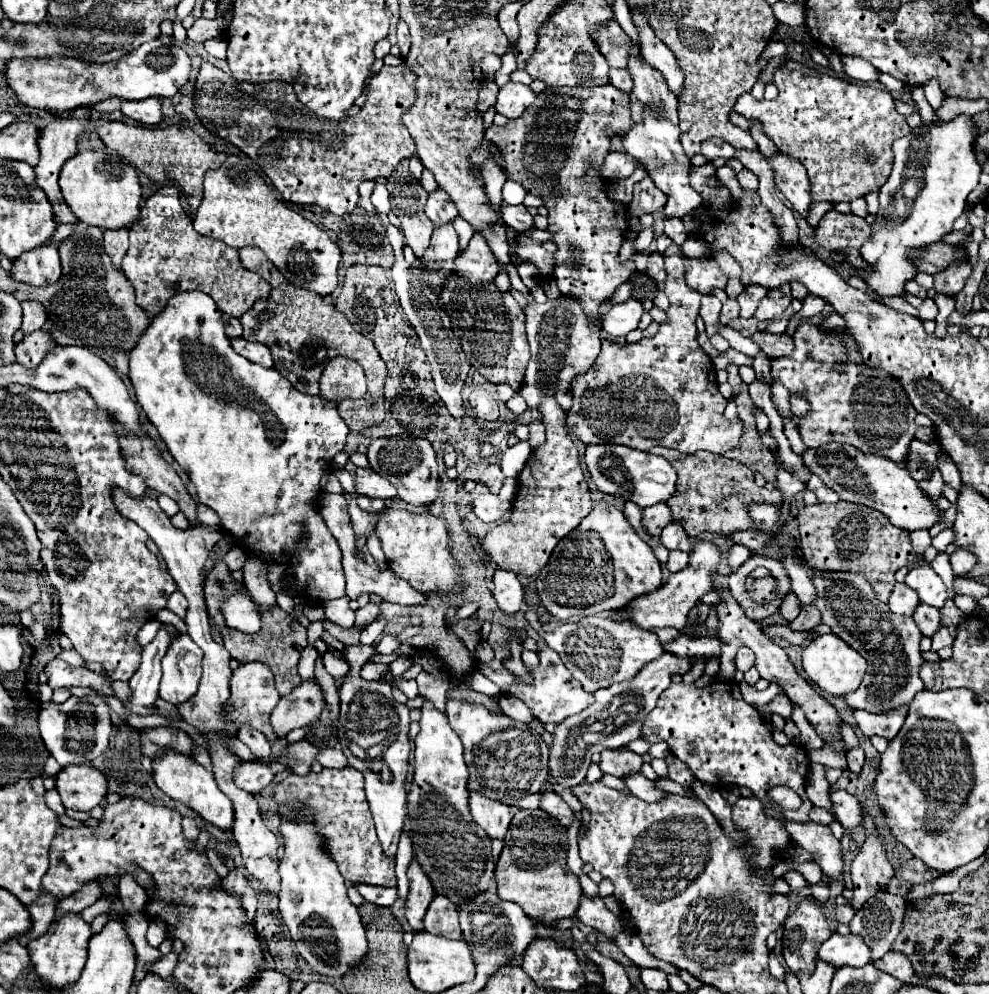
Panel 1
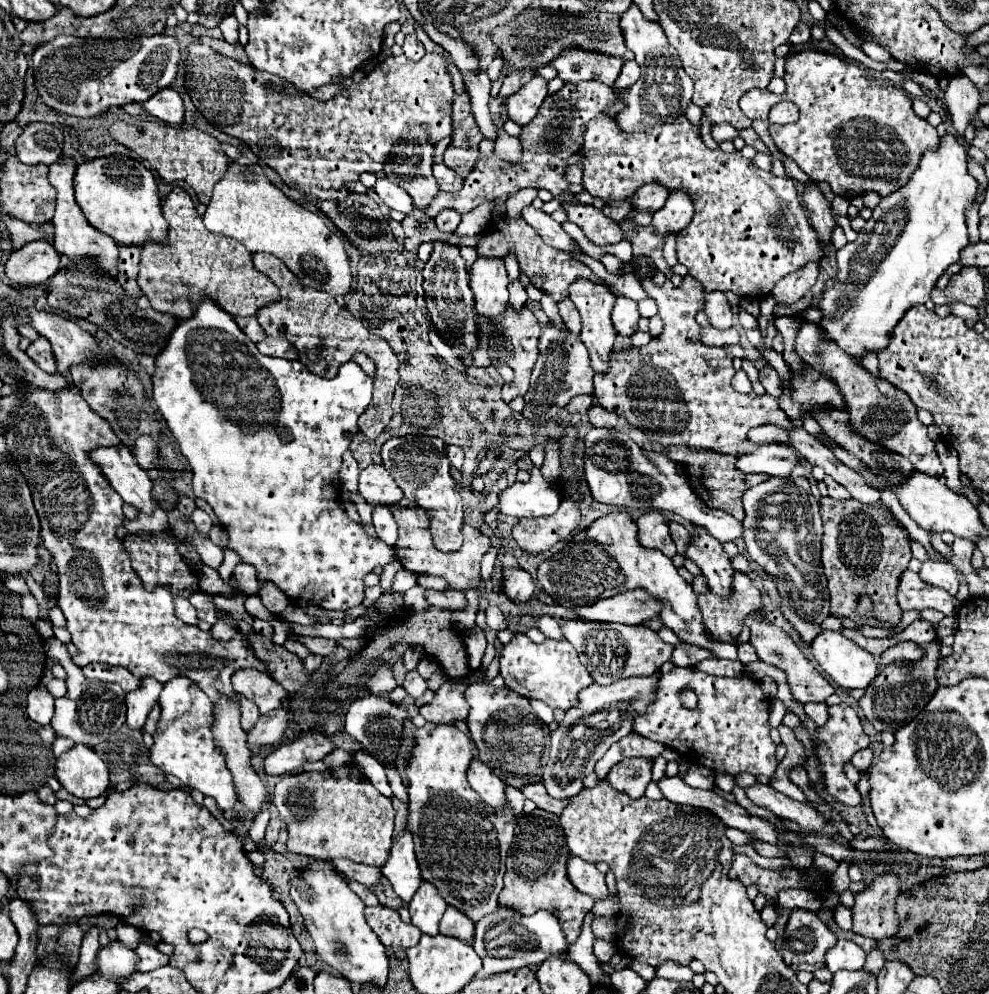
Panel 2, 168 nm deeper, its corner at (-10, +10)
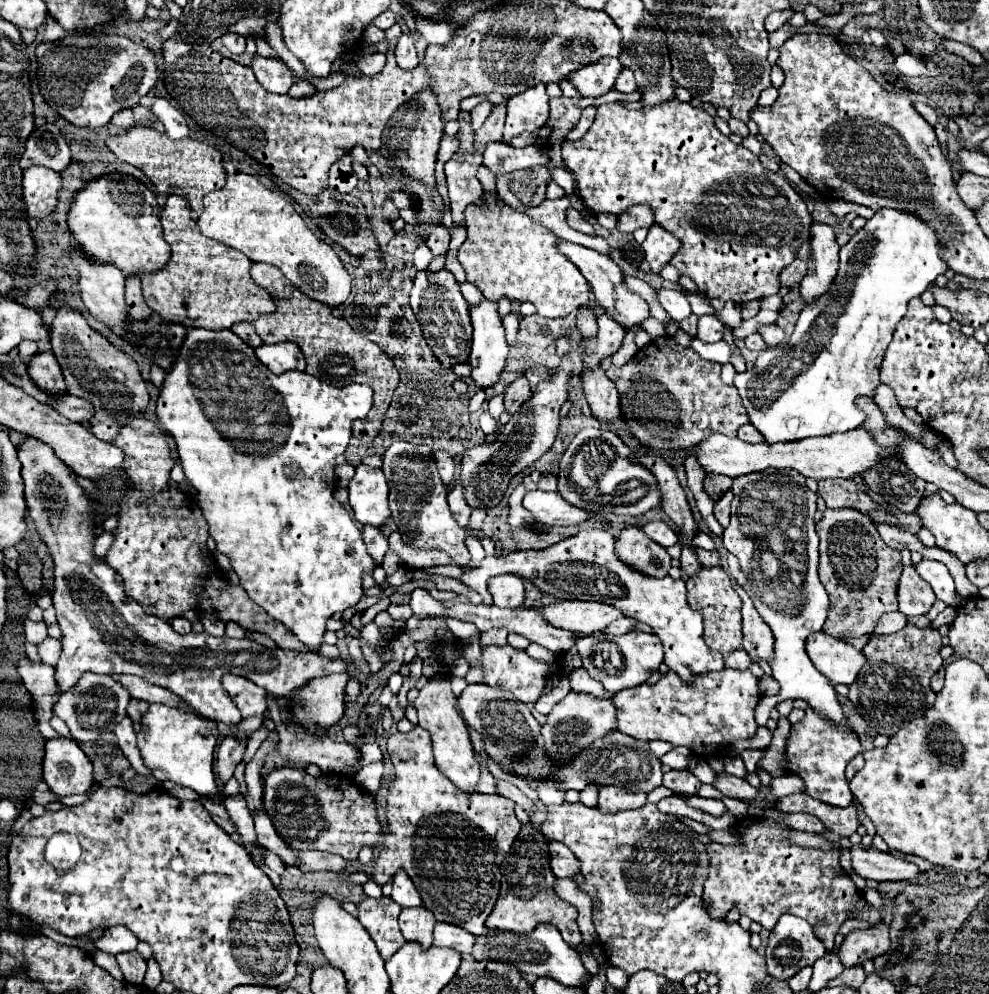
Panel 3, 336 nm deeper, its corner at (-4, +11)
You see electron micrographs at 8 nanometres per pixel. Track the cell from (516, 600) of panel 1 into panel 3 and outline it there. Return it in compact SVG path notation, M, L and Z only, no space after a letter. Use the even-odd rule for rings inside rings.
M500 574L488 580L488 592L500 608L520 608L524 602L524 580L516 574Z

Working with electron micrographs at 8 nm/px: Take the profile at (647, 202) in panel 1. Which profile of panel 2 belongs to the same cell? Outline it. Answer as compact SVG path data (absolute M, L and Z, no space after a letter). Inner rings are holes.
M646 183L642 185L634 197L632 197L632 207L640 209L640 211L658 211L666 199L668 199L670 191L666 191L666 187L662 187L660 183Z

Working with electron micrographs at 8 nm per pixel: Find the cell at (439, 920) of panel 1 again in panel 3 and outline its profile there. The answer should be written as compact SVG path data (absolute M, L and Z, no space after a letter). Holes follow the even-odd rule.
M436 922L436 928L434 928L434 944L436 946L452 948L460 954L470 954L474 942L476 942L476 938L472 934L468 934L464 928L452 926L446 922Z

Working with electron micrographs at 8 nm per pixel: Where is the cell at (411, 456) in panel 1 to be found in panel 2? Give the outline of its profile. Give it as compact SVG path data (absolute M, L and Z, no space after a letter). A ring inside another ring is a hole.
M406 435L392 437L382 445L382 463L394 481L402 487L410 505L430 509L432 523L430 531L434 537L434 545L440 551L456 551L462 545L462 499L456 489L456 481L450 475L450 461L446 455L446 443L438 437L426 435Z

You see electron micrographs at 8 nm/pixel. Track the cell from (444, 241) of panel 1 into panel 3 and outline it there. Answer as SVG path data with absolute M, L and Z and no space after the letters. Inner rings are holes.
M440 270L436 274L418 272L414 280L414 288L410 292L410 306L420 322L422 334L432 348L434 356L444 368L452 368L456 364L468 362L468 350L472 344L472 324L468 314L468 302L460 294L460 286L448 270Z

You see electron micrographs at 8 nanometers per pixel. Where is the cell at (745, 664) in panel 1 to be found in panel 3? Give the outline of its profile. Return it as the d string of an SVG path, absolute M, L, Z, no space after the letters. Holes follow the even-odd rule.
M734 650L724 654L724 668L734 668L734 670L746 670L752 664L752 658L744 650Z

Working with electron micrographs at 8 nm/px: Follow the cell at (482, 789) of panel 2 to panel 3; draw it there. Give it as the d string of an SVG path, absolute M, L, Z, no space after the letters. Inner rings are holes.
M434 676L430 678L422 688L418 698L412 702L412 706L418 712L418 724L430 732L432 736L432 750L434 750L434 762L438 770L454 782L464 792L474 792L476 782L480 778L480 768L476 754L472 750L468 730L464 726L464 720L458 716L454 708L454 694L450 690L450 680L446 676Z

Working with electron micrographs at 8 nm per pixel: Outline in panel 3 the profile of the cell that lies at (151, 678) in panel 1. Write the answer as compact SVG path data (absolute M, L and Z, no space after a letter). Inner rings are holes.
M128 716L116 726L114 734L116 734L116 738L118 738L118 748L124 752L124 756L126 756L128 762L130 762L130 766L132 766L138 774L148 776L150 770L146 770L146 766L144 766L144 762L142 762L142 758L140 758L140 752L138 752L138 748L136 748L136 732L134 732L132 720L130 720Z

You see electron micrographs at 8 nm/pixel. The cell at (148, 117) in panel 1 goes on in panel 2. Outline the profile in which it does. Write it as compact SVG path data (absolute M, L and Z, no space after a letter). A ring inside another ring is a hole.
M170 87L158 91L158 95L150 97L146 103L142 103L142 107L150 115L154 115L154 117L158 117L158 119L162 119L162 121L166 121L166 123L170 123L174 127L178 127L182 123L182 119L184 119L182 97Z

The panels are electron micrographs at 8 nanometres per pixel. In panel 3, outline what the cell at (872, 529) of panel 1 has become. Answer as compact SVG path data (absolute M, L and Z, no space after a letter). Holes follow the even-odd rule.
M828 508L816 532L820 536L820 580L832 604L822 632L840 640L860 638L874 630L882 614L898 610L896 590L904 568L900 552L888 548L870 518L852 508Z

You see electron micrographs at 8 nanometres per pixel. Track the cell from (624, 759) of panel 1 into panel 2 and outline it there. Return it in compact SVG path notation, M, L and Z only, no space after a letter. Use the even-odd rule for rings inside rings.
M626 757L610 769L606 779L614 789L626 791L630 797L638 799L652 781L652 763L644 757Z

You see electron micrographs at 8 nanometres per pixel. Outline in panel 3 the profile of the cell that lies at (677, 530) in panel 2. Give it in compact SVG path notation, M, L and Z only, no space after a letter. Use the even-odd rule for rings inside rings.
M654 520L654 522L644 524L644 526L642 526L642 530L644 530L644 534L646 534L650 540L658 542L658 544L660 544L660 546L664 546L664 548L668 548L668 546L672 546L672 544L676 544L676 542L678 542L678 536L674 534L674 530L672 530L666 522Z

